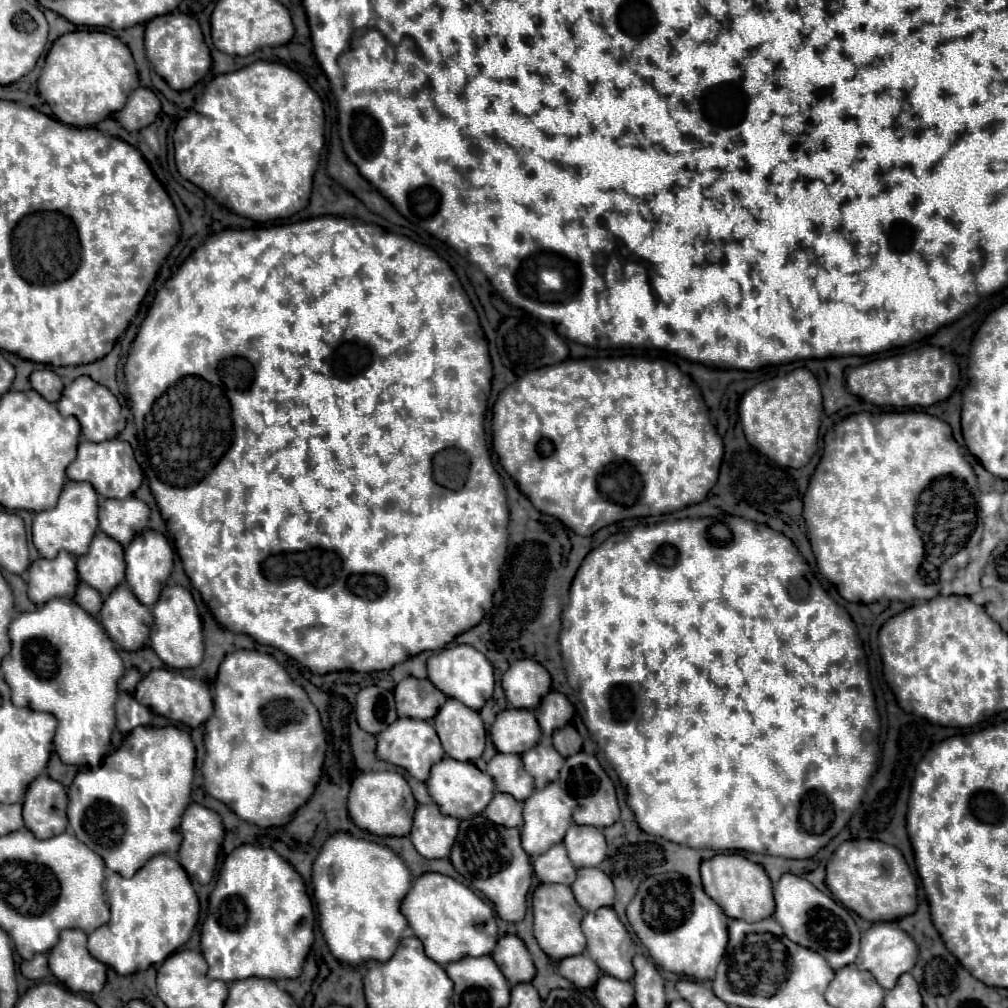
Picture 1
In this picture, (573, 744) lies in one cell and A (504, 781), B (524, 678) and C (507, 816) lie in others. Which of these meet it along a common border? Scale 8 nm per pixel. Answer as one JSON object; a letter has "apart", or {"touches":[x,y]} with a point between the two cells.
{"A":"apart","B":"apart","C":"apart"}

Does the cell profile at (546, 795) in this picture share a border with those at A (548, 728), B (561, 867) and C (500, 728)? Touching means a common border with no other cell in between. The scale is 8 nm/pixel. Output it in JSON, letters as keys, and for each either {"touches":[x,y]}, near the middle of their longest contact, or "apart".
{"A":"apart","B":{"touches":[546,850]},"C":"apart"}

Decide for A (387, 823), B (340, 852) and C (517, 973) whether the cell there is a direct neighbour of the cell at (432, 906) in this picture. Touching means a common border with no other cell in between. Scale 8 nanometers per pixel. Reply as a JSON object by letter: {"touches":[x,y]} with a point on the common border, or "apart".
{"A":"apart","B":{"touches":[400,904]},"C":{"touches":[495,945]}}

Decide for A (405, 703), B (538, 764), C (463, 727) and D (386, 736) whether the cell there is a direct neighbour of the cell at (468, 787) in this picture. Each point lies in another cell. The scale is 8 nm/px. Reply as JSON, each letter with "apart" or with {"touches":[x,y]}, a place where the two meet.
{"A":"apart","B":"apart","C":{"touches":[457,759]},"D":{"touches":[432,766]}}

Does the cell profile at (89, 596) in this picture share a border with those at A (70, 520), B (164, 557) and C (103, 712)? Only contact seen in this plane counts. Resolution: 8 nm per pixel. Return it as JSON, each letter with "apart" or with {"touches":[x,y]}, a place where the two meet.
{"A":"apart","B":"apart","C":{"touches":[82,608]}}

